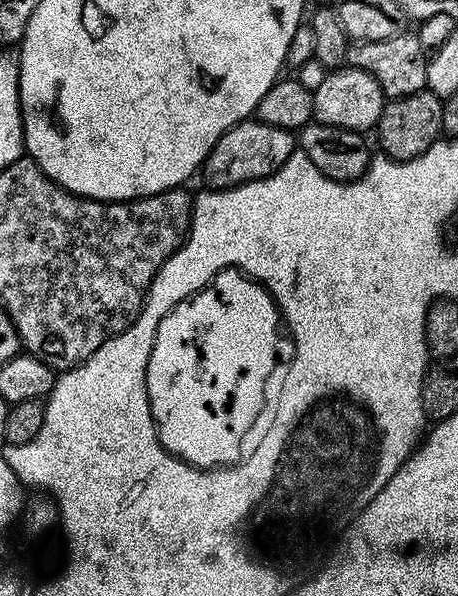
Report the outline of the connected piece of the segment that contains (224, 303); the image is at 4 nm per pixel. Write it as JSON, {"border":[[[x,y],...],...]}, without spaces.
{"border":[[[238,268],[219,271],[208,282],[204,290],[198,290],[196,294],[191,295],[181,304],[174,306],[165,316],[165,320],[161,320],[161,324],[155,333],[153,352],[149,356],[149,364],[147,365],[147,399],[151,405],[151,414],[155,418],[155,424],[159,431],[159,443],[165,447],[169,454],[174,454],[175,457],[183,459],[184,462],[188,462],[191,466],[198,466],[200,470],[233,466],[245,461],[253,452],[257,452],[257,444],[261,444],[261,440],[265,440],[265,432],[269,432],[269,428],[273,428],[273,420],[277,412],[277,400],[283,387],[281,374],[271,374],[271,372],[279,368],[277,364],[281,364],[281,360],[285,360],[285,356],[294,358],[295,350],[285,348],[291,342],[290,337],[288,337],[281,325],[281,315],[274,298],[271,297],[271,293],[260,282],[247,277]]]}

